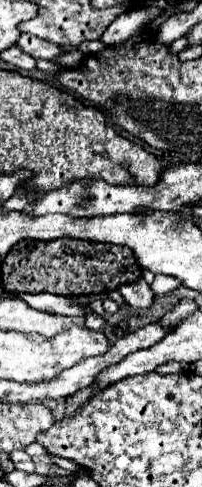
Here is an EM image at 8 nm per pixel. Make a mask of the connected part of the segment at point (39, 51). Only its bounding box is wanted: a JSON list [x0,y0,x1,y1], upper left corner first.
[19,34,65,60]

